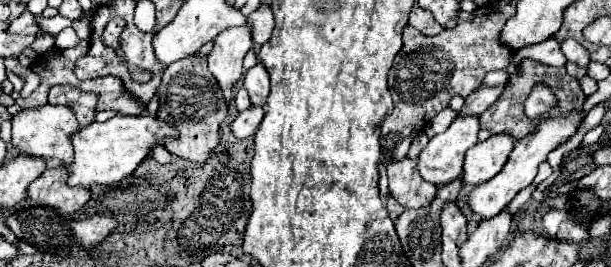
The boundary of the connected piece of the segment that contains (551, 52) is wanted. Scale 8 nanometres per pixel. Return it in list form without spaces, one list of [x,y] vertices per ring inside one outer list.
[[[548,38],[542,44],[532,44],[532,46],[518,50],[518,54],[514,56],[512,62],[516,64],[522,58],[530,58],[530,60],[536,60],[546,66],[564,66],[566,64],[566,56],[564,56],[560,42],[556,38]]]

